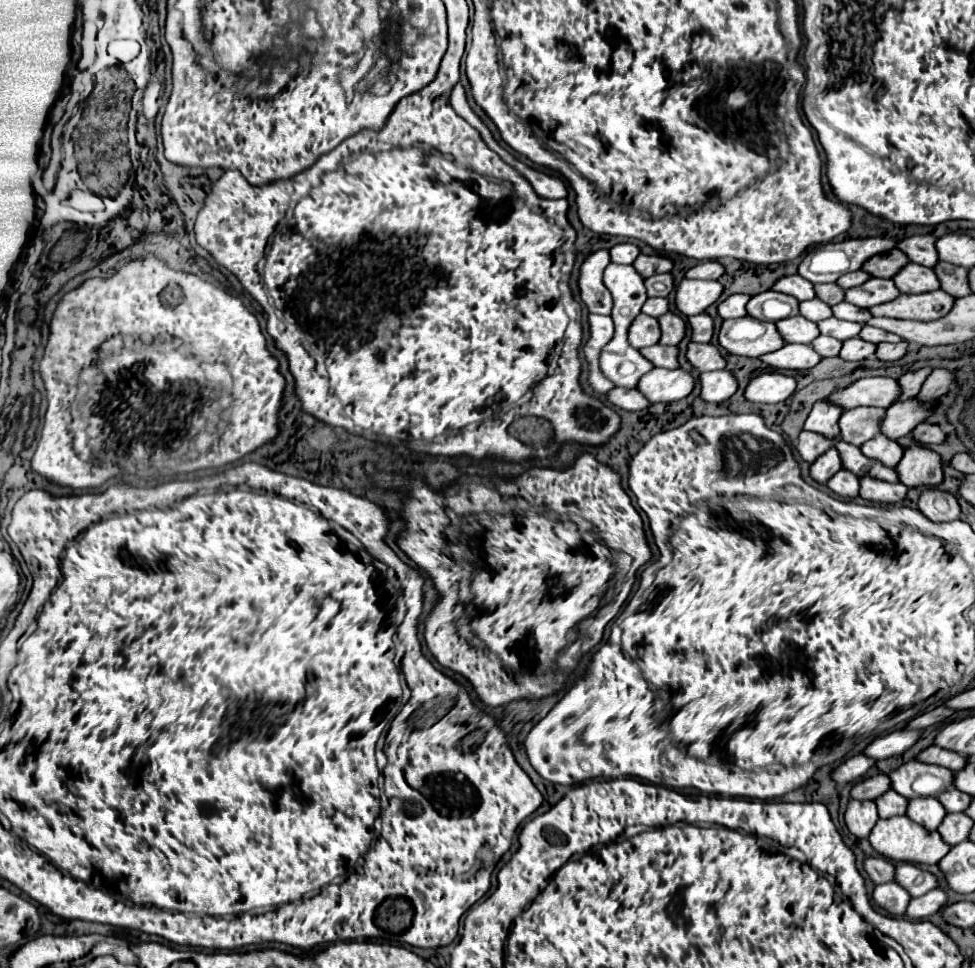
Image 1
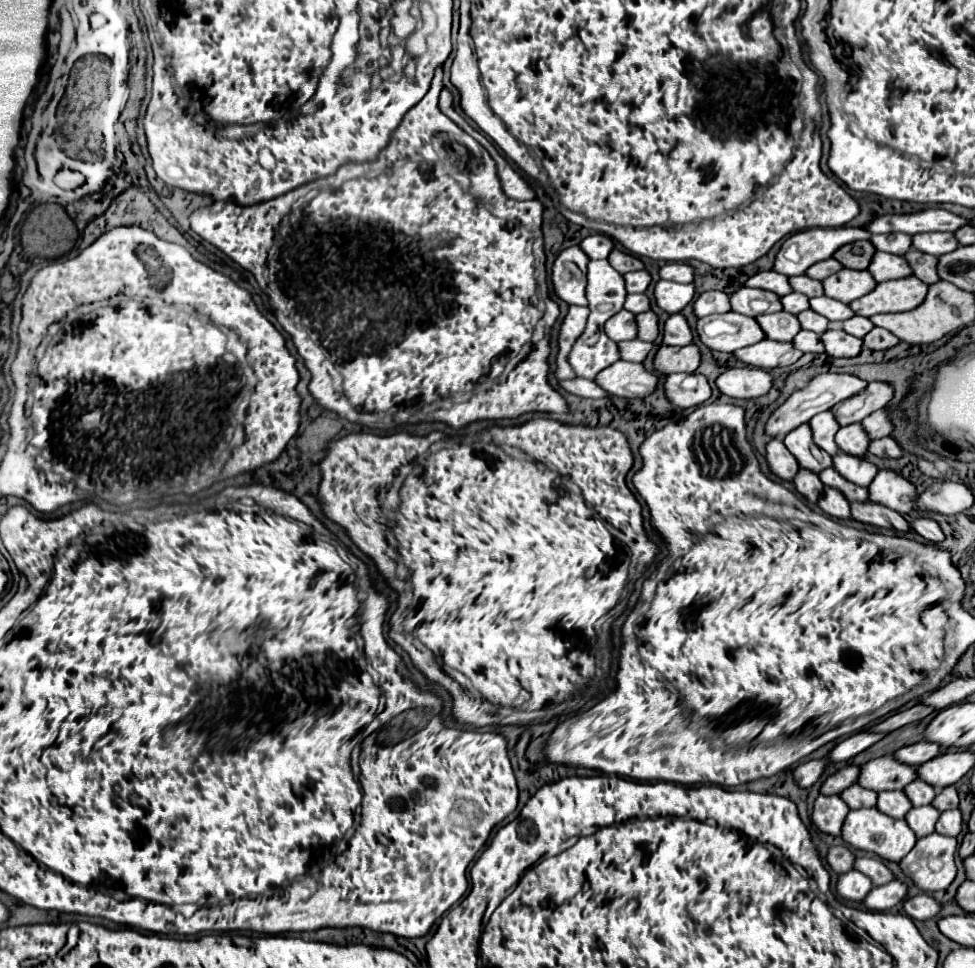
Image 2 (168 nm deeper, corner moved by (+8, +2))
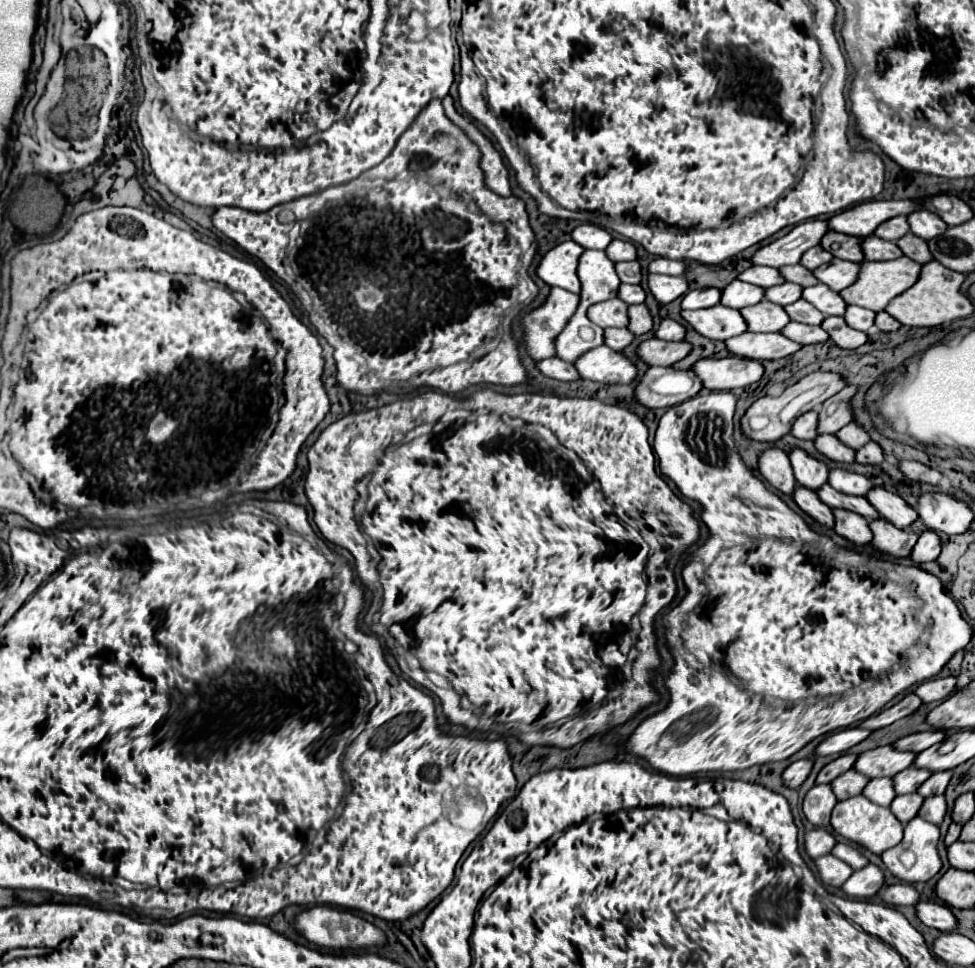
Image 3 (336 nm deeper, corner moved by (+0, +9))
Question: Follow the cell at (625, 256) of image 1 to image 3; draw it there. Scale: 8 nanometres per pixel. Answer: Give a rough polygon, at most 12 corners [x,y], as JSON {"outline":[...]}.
{"outline":[[580,225],[572,239],[584,249],[606,249],[612,235],[598,225]]}

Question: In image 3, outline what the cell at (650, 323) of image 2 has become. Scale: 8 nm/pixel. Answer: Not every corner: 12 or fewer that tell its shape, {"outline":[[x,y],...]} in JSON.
{"outline":[[630,305],[630,331],[644,335],[654,321],[650,309]]}

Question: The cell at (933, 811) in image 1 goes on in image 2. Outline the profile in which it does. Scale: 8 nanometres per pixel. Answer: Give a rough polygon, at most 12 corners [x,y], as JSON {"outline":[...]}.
{"outline":[[900,790],[878,794],[876,808],[904,818],[912,804]]}

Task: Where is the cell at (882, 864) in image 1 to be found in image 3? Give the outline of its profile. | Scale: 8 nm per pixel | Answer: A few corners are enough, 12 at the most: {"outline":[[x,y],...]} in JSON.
{"outline":[[826,829],[806,833],[812,859],[830,855],[838,843]]}

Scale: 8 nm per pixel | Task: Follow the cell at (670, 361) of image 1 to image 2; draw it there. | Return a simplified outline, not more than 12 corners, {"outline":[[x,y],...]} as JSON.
{"outline":[[638,338],[618,342],[620,358],[642,362],[652,344]]}

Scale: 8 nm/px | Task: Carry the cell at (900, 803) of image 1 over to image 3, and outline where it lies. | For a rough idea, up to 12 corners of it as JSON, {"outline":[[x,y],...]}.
{"outline":[[852,769],[830,785],[840,801],[862,795],[866,775]]}

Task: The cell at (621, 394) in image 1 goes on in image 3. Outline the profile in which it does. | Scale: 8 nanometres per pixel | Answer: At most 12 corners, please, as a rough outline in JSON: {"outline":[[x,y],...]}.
{"outline":[[558,357],[538,361],[546,377],[558,381],[582,379],[572,363]]}

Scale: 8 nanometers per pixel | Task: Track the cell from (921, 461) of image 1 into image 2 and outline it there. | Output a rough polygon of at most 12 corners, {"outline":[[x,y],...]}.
{"outline":[[880,470],[868,500],[906,516],[916,488],[892,470]]}

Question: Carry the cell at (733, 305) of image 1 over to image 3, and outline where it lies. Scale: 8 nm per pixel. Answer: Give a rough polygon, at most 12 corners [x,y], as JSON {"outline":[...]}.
{"outline":[[716,287],[688,291],[682,309],[714,307],[722,299]]}

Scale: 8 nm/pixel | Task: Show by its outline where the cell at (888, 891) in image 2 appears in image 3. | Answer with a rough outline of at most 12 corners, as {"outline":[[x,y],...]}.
{"outline":[[876,865],[854,871],[842,891],[848,897],[872,899],[886,887]]}

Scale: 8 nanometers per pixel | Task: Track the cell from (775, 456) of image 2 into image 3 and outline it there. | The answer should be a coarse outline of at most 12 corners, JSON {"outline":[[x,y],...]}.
{"outline":[[784,449],[760,455],[760,475],[778,491],[792,495],[796,477]]}

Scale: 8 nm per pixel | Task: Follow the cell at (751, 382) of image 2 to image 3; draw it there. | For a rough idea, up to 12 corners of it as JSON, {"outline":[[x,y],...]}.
{"outline":[[700,359],[692,369],[714,391],[748,387],[764,375],[760,361]]}

